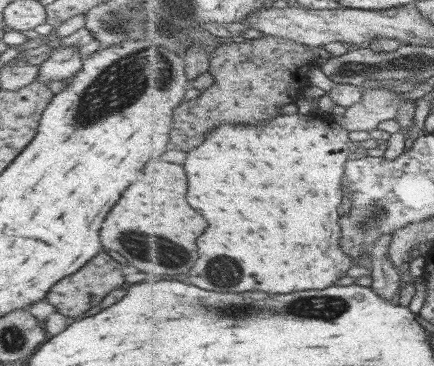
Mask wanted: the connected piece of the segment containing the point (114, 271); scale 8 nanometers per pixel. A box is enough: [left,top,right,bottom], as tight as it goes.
[45,254,129,316]

